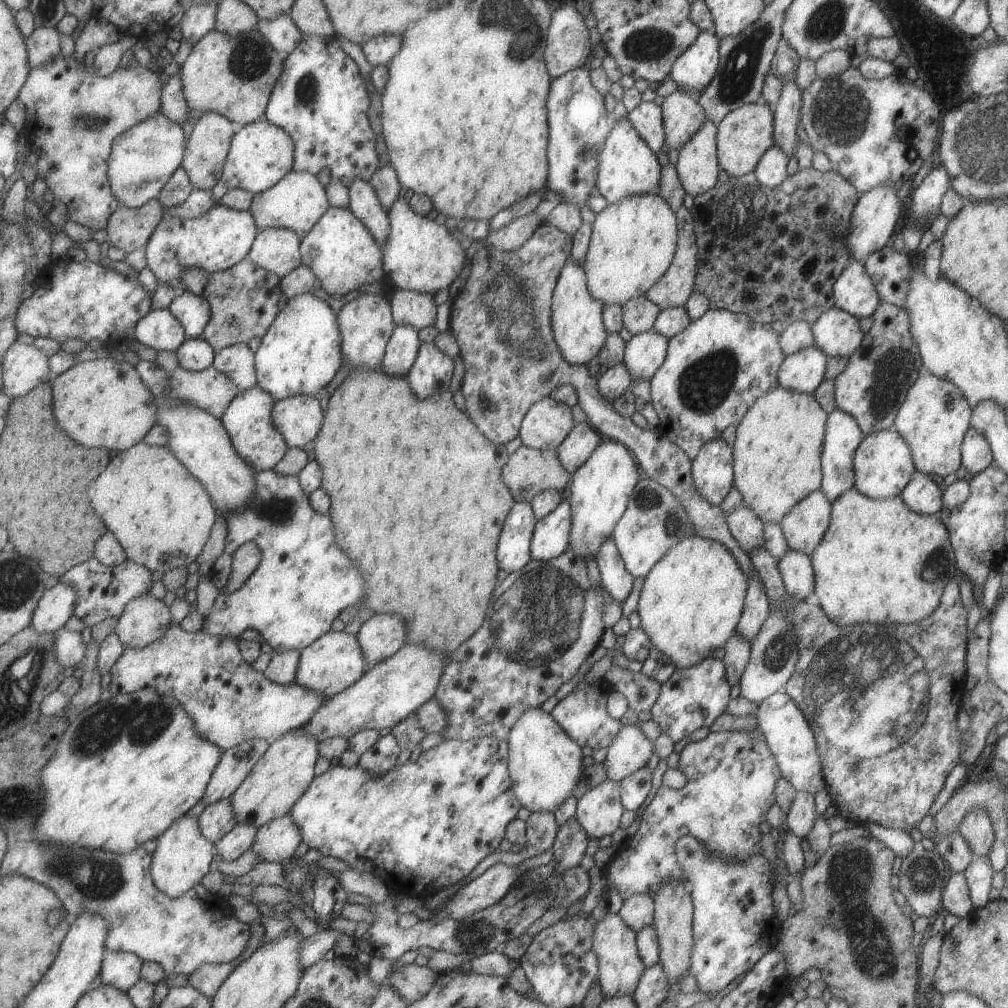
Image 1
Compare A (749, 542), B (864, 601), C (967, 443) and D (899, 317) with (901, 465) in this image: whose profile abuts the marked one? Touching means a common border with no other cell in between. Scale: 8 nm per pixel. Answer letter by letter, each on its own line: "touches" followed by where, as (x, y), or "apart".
A: apart
B: touches (871, 497)
C: apart
D: touches (877, 430)

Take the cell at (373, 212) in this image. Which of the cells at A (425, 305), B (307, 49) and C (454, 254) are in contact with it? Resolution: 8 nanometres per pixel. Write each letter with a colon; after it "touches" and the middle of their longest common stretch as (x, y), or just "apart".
A: apart
B: touches (357, 178)
C: touches (389, 229)

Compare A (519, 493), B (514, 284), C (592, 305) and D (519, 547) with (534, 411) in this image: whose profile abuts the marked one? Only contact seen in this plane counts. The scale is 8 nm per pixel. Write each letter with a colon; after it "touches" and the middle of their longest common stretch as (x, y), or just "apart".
A: touches (537, 449)
B: touches (526, 411)
C: apart
D: apart

